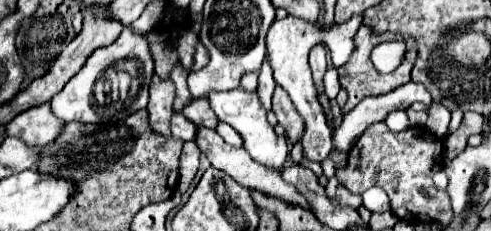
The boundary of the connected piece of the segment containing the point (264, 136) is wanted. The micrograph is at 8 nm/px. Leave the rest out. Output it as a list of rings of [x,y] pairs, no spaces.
[[[237,86],[235,90],[229,92],[215,92],[207,94],[207,100],[213,108],[213,112],[217,114],[217,118],[221,122],[227,122],[229,126],[233,126],[239,136],[243,138],[243,148],[251,154],[251,158],[263,166],[271,166],[271,168],[281,168],[285,158],[287,158],[287,140],[285,136],[277,136],[273,126],[267,122],[267,114],[265,108],[257,96],[257,92],[247,92],[241,86]]]

